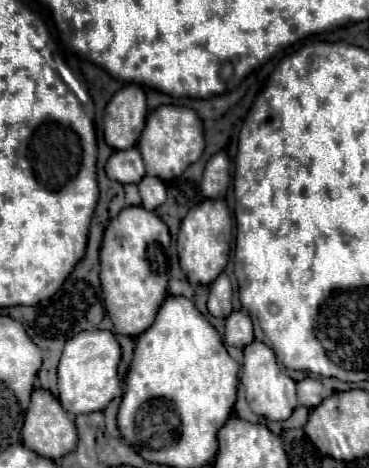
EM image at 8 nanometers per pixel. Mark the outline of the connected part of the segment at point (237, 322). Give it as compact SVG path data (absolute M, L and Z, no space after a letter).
M233 311L225 323L225 345L247 347L253 341L253 323L245 311Z

